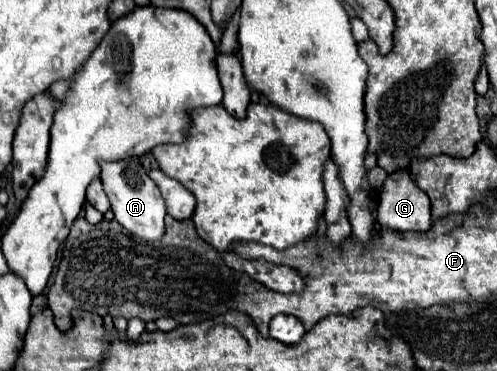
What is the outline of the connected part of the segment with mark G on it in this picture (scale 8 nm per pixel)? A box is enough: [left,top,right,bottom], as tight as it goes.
[376,170,432,232]

